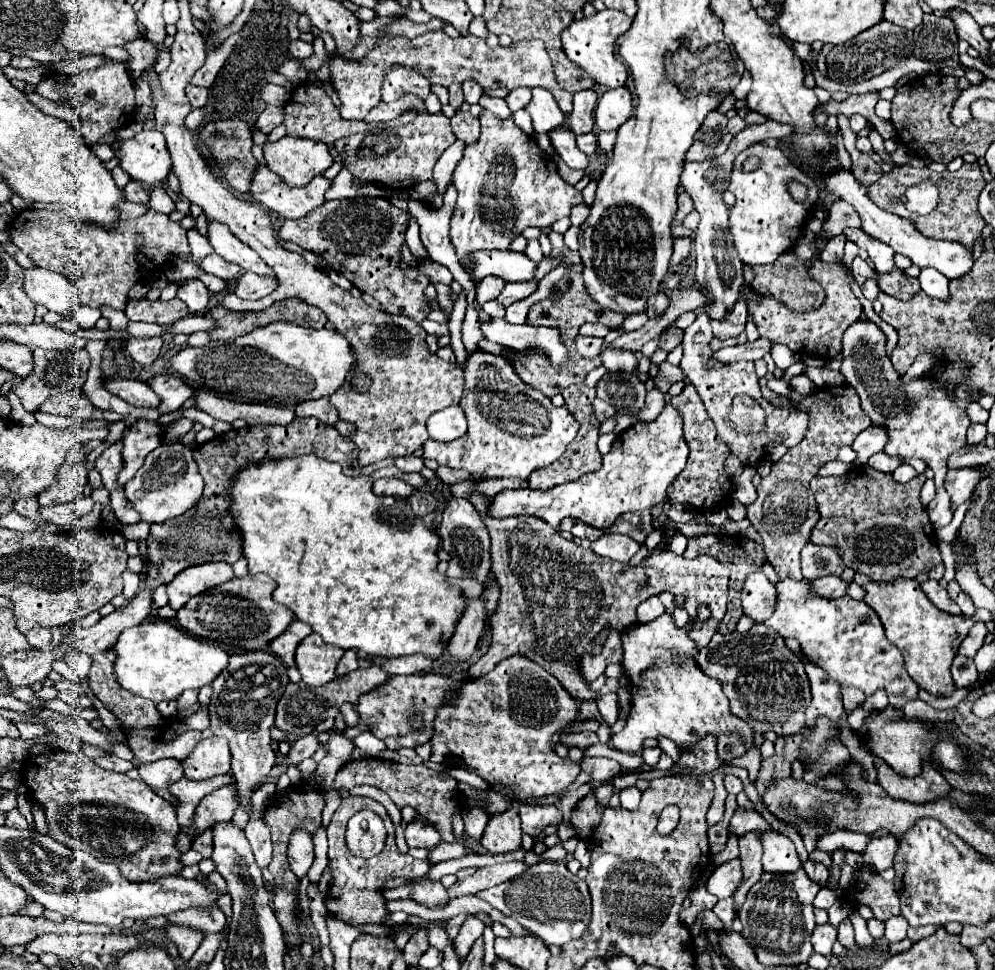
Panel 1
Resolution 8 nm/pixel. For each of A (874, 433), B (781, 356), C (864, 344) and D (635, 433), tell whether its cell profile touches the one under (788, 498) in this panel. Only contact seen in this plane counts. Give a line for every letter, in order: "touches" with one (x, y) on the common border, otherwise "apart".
A: touches (859, 434)
B: apart
C: touches (860, 402)
D: apart

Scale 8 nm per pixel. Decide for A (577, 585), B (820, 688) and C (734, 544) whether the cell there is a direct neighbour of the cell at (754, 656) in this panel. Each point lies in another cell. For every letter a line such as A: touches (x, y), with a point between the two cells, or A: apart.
A: touches (708, 642)
B: touches (810, 693)
C: touches (725, 633)

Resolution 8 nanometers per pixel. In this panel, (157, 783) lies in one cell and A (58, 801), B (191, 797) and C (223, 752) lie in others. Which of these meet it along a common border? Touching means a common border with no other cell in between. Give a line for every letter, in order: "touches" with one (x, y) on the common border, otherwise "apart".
A: touches (147, 784)
B: touches (176, 782)
C: touches (182, 769)

